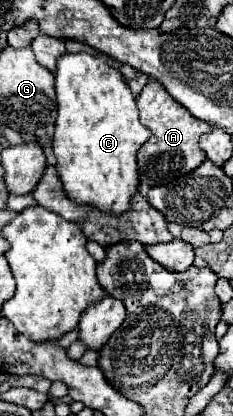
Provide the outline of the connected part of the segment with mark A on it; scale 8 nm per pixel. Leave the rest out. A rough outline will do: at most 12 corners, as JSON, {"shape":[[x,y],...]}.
{"shape":[[157,80],[137,96],[151,138],[137,152],[139,192],[195,170],[211,124]]}

